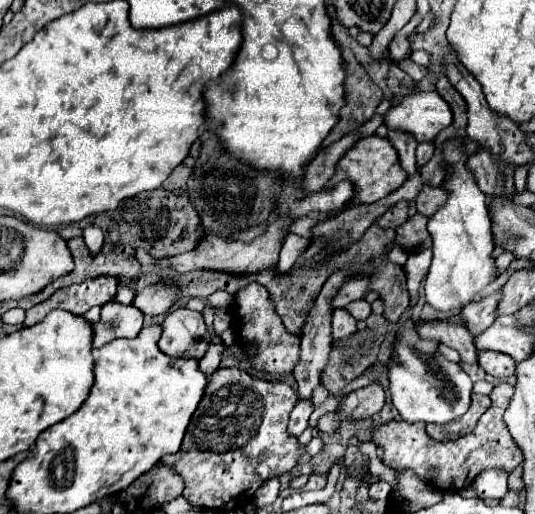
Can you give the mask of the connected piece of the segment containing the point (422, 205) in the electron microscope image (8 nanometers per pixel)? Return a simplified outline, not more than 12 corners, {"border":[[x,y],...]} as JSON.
{"border":[[424,184],[416,196],[418,214],[432,216],[446,200],[442,188]]}

